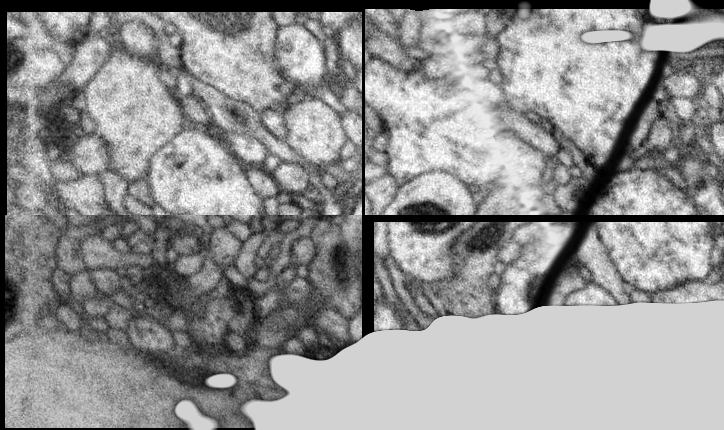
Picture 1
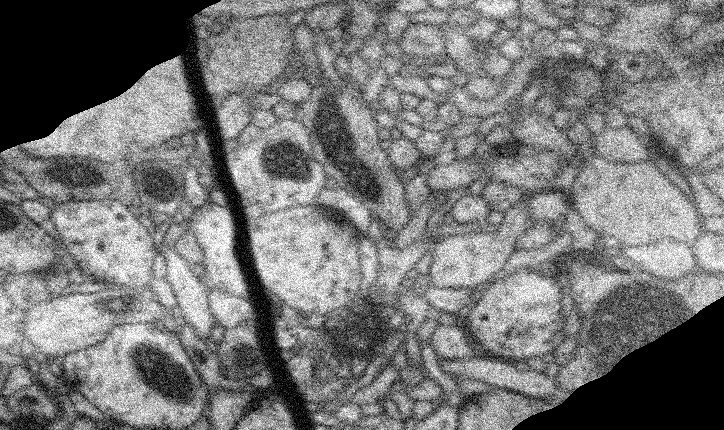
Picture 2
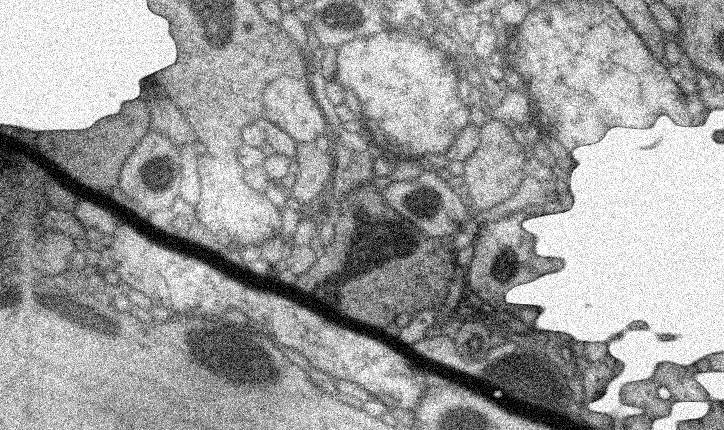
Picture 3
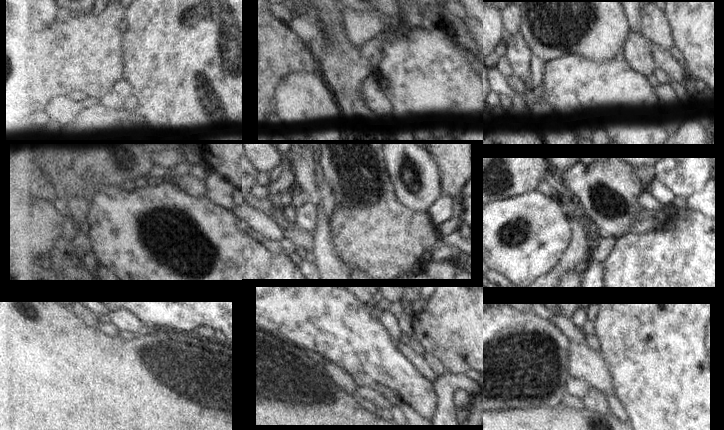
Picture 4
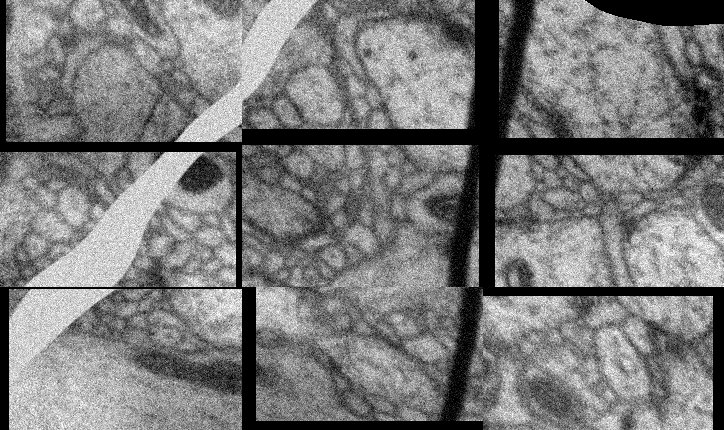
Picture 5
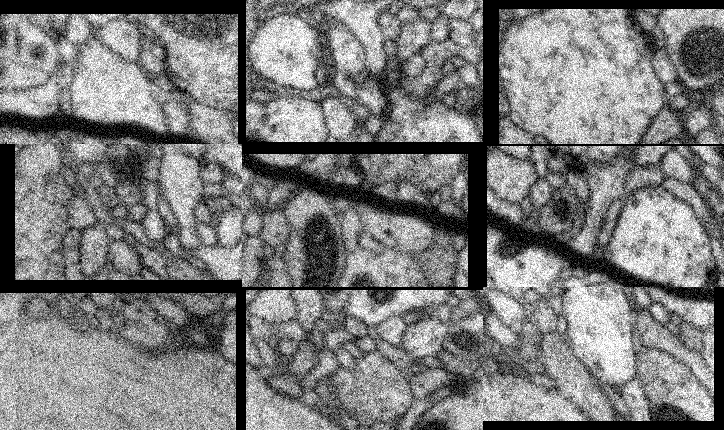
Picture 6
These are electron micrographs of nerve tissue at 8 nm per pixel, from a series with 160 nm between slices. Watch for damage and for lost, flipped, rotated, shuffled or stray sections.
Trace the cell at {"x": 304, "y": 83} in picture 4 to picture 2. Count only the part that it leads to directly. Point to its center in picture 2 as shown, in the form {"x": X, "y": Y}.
{"x": 465, "y": 260}

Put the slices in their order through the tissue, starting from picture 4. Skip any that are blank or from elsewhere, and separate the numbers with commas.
4, 3, 5, 1, 6, 2

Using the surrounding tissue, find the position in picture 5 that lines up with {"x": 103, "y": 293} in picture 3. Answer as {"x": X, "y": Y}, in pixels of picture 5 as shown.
{"x": 126, "y": 327}

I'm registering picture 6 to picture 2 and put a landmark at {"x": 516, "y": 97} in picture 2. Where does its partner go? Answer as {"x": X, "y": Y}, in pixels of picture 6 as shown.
{"x": 178, "y": 188}

